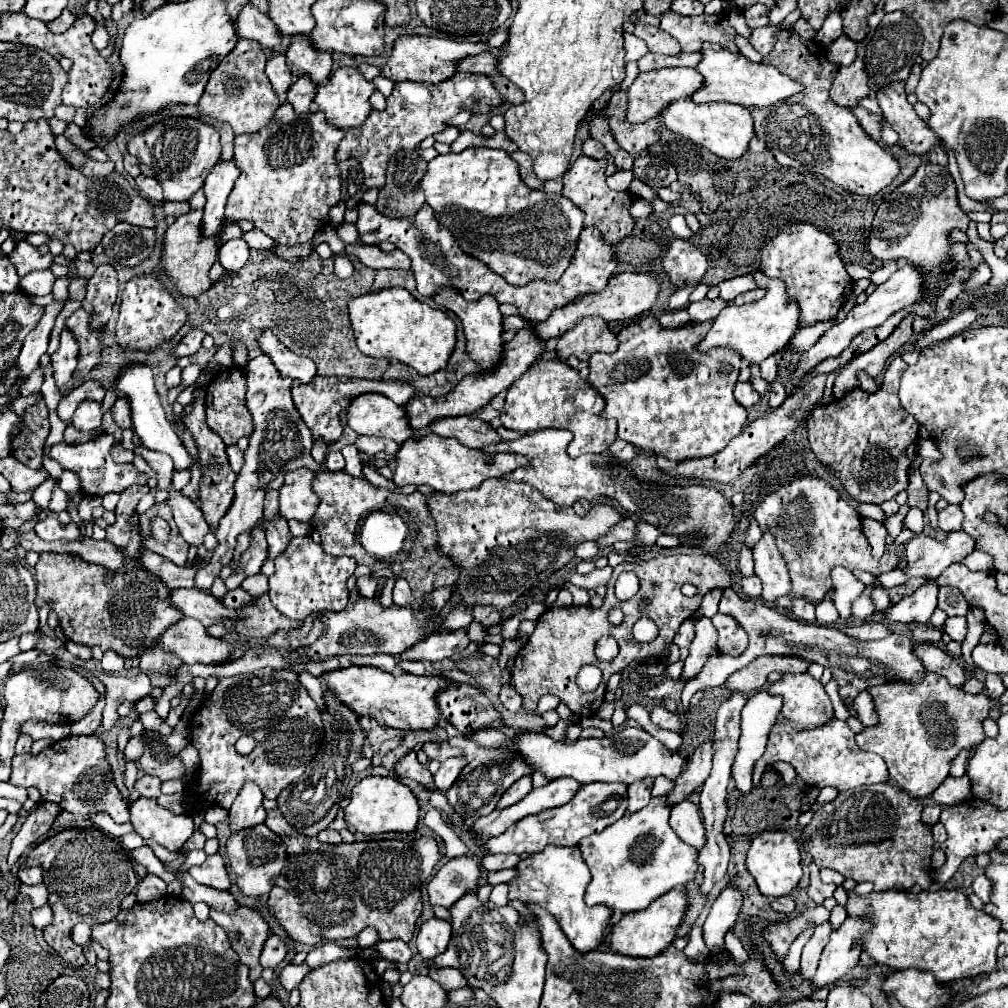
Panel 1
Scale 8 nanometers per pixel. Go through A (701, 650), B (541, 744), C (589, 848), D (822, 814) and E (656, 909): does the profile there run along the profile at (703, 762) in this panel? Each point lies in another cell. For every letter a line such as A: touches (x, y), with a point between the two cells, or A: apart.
A: apart
B: touches (684, 766)
C: touches (665, 803)
D: apart
E: apart

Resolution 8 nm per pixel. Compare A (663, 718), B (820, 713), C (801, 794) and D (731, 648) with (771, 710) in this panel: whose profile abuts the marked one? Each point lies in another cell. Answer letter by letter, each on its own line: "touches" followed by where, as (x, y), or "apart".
A: apart
B: touches (778, 695)
C: touches (761, 756)
D: apart

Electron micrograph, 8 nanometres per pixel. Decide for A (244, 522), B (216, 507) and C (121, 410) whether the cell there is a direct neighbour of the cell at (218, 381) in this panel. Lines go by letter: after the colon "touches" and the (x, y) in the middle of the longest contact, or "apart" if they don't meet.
A: touches (246, 404)
B: touches (208, 426)
C: apart

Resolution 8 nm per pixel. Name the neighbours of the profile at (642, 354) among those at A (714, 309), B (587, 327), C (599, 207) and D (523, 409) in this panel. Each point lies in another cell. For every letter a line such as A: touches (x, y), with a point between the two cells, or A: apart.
A: touches (702, 321)
B: touches (607, 352)
C: apart
D: touches (604, 406)

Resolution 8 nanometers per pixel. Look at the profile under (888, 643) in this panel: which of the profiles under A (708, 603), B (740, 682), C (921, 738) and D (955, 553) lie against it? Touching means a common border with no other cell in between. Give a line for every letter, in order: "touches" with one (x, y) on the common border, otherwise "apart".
A: touches (720, 600)
B: touches (768, 655)
C: touches (899, 679)
D: apart

